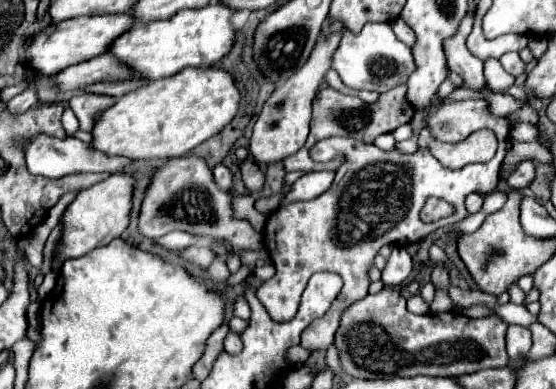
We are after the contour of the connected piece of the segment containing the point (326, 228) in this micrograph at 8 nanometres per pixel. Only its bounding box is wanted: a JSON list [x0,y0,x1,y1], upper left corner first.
[256,100,510,350]

